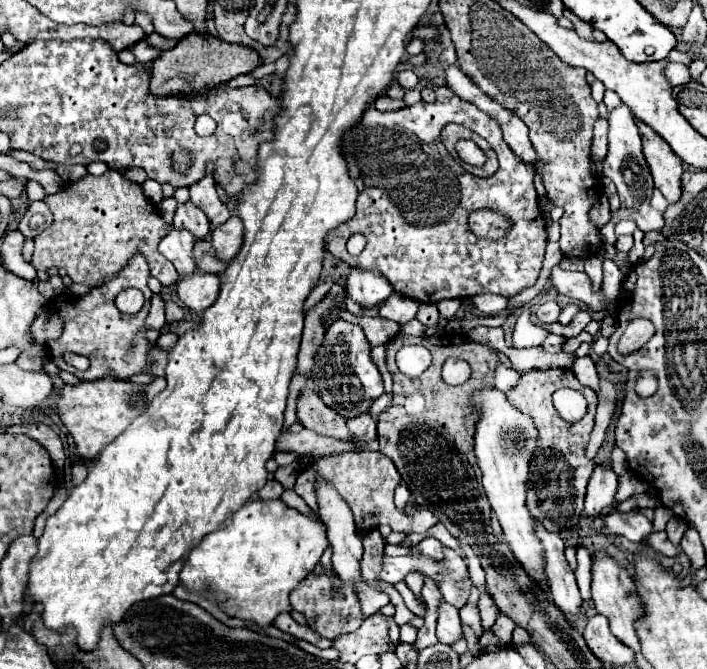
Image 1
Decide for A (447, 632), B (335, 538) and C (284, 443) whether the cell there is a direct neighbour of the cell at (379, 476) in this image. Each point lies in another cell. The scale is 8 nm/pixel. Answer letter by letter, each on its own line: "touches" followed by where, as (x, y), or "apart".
A: apart
B: touches (341, 497)
C: touches (337, 453)

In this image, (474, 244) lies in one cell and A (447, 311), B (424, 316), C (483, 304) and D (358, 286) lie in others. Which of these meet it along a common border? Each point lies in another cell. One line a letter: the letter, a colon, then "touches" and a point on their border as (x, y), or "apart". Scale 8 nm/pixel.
A: touches (449, 298)
B: touches (428, 302)
C: touches (489, 292)
D: touches (378, 272)

